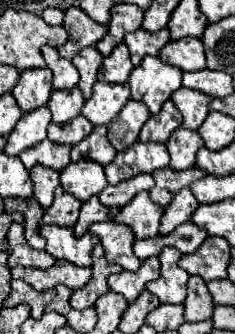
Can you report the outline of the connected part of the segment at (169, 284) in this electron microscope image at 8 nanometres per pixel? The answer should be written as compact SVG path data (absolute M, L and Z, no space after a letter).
M163 248L163 252L159 254L159 262L161 262L161 276L155 282L147 284L147 290L151 294L155 294L161 302L173 302L173 304L181 304L185 300L185 284L189 280L189 274L179 268L179 258L181 252L175 248Z

